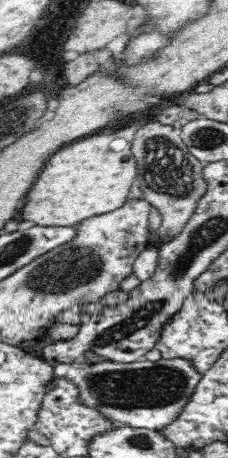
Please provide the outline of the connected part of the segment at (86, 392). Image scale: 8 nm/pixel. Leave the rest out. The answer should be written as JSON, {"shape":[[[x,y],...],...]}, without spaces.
{"shape":[[[143,359],[134,363],[101,362],[94,365],[86,363],[60,363],[54,364],[54,379],[68,379],[79,390],[82,404],[94,408],[97,413],[122,425],[135,428],[146,428],[159,432],[163,427],[170,425],[179,416],[180,410],[192,399],[196,387],[203,374],[198,373],[194,364],[186,359],[158,359],[158,361],[145,361]]]}

